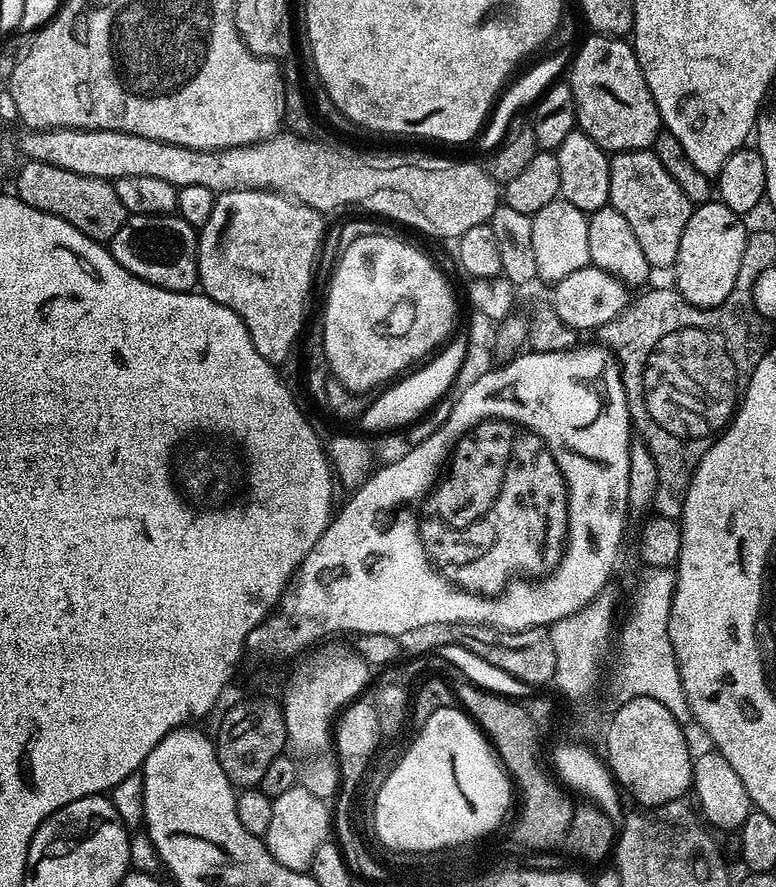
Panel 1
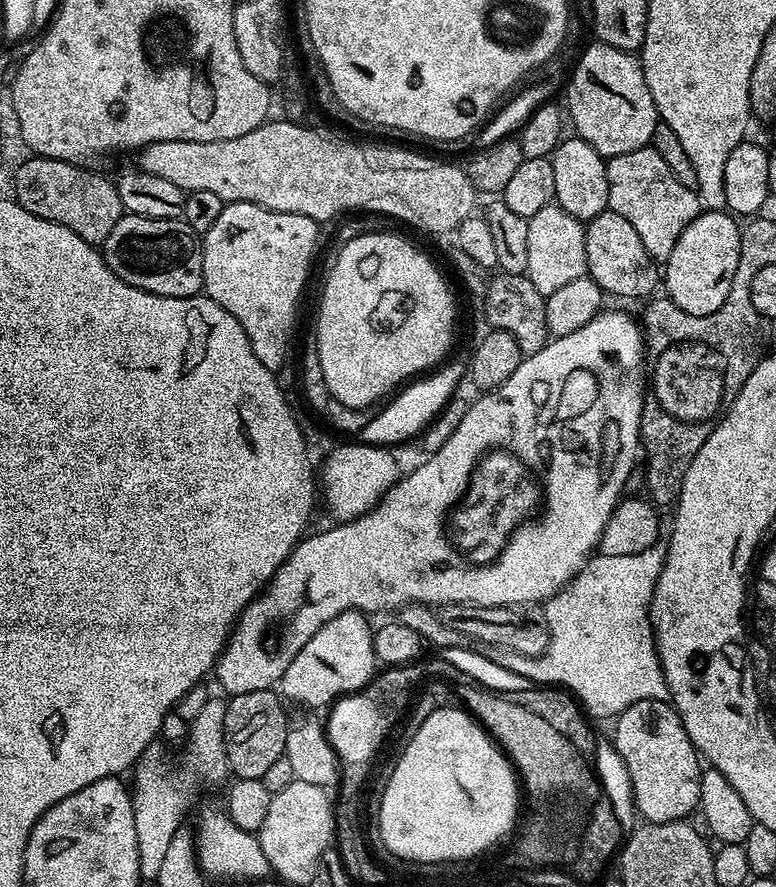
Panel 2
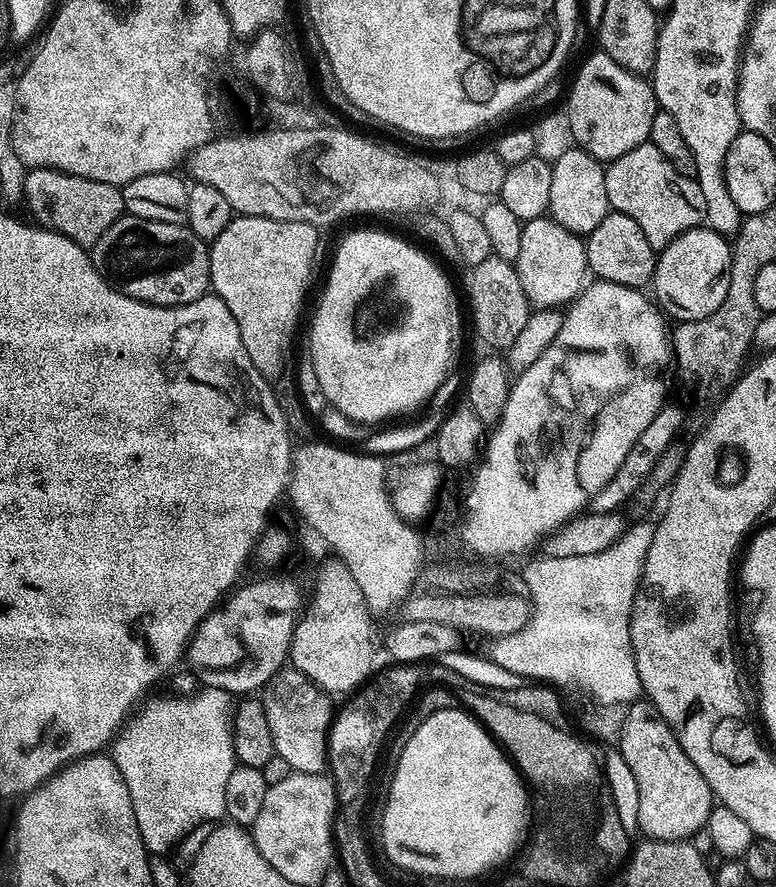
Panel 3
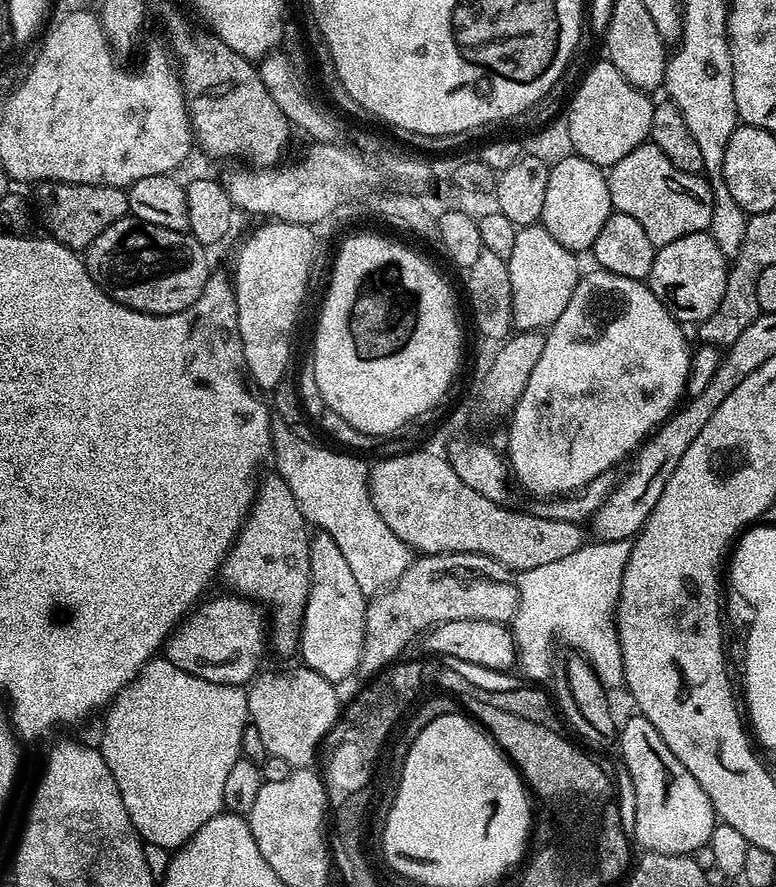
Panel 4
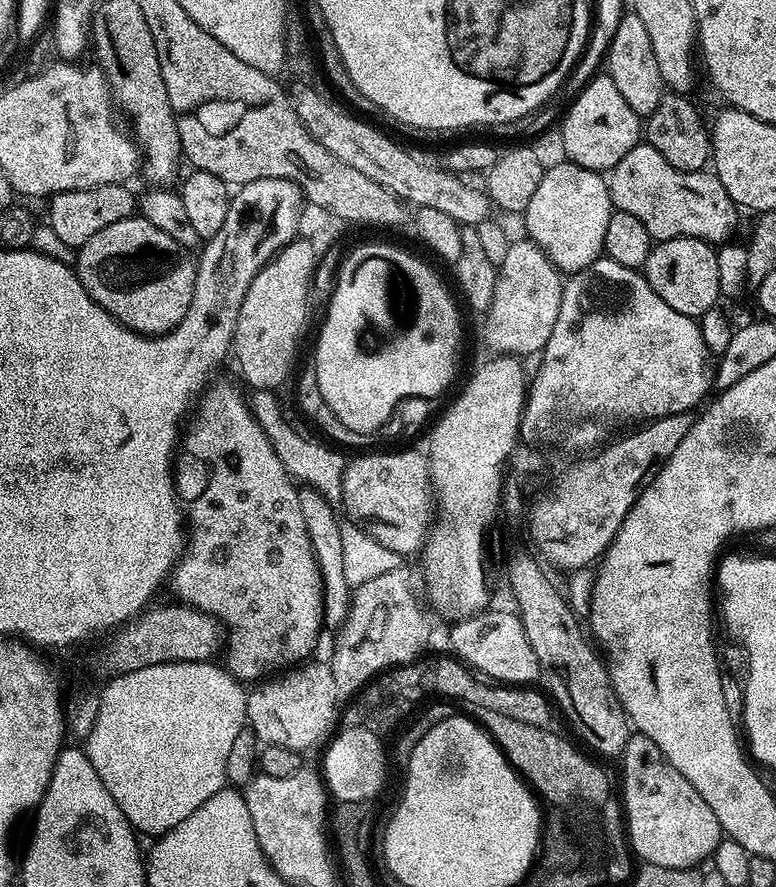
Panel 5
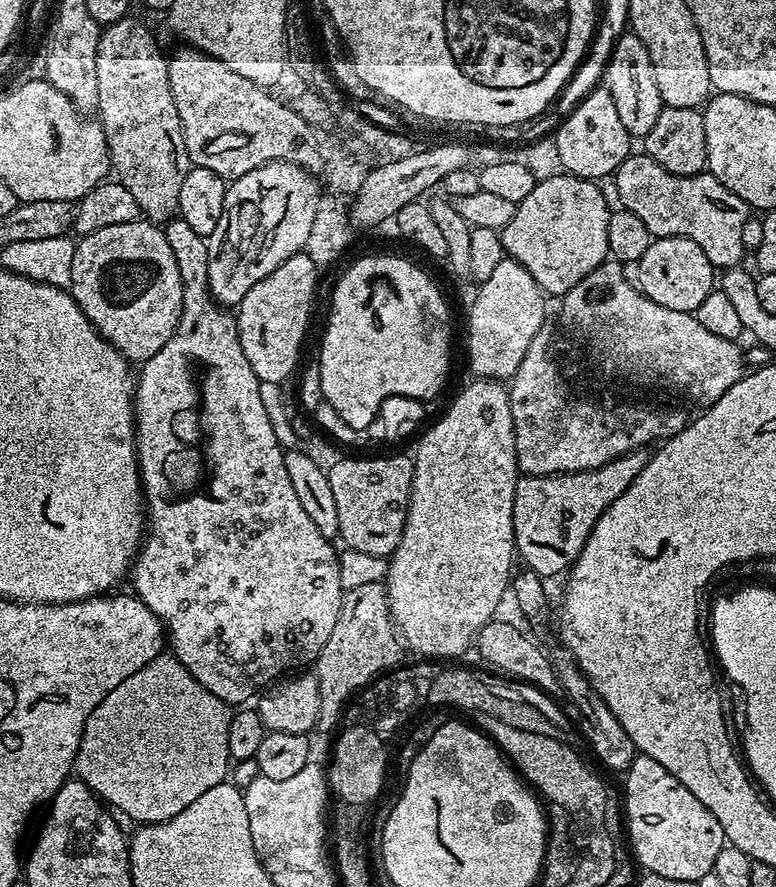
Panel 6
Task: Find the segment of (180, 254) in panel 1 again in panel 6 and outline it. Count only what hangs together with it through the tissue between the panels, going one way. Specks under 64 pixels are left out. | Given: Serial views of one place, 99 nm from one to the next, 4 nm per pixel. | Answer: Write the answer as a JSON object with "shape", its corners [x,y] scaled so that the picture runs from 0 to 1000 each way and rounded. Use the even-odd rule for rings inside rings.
{"shape":[[[182,246],[102,267],[95,300],[90,300],[93,335],[121,372],[166,408],[198,404],[219,386],[235,354],[236,326],[210,256]]]}

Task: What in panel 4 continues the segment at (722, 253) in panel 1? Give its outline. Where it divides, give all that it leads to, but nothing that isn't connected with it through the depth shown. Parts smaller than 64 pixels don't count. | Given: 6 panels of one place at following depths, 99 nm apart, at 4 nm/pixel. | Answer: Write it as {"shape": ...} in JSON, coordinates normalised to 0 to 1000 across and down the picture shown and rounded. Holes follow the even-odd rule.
{"shape":[[[890,262],[845,282],[843,300],[838,304],[832,319],[843,333],[863,349],[870,361],[876,362],[881,368],[888,368],[887,365],[897,368],[903,361],[915,359],[920,349],[925,349],[925,340],[930,340],[930,331],[936,331],[939,301],[939,290],[933,289],[930,282],[925,282],[925,273],[920,273],[916,264]]]}

